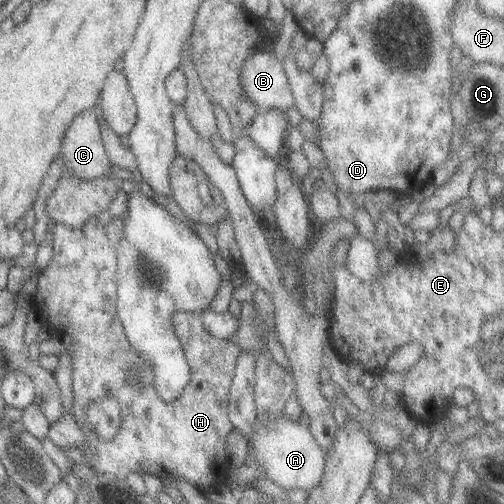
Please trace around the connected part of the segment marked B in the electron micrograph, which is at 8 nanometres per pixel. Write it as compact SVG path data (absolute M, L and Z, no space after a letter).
M271 48L255 53L241 66L240 88L244 98L258 110L279 109L285 112L292 106L292 94L282 65Z

